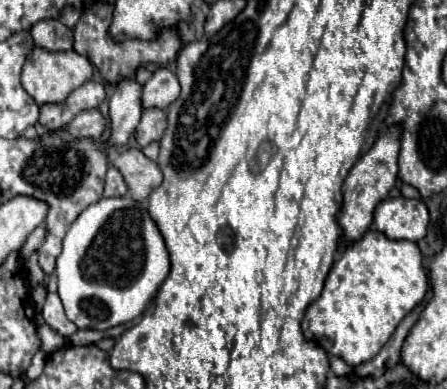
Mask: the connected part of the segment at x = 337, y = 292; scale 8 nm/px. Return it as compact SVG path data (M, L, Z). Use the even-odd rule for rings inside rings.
M369 229L339 255L319 299L305 311L301 329L307 339L313 337L325 351L357 367L381 351L399 321L421 303L427 287L427 271L423 269L419 247L411 241L387 239L381 231Z

